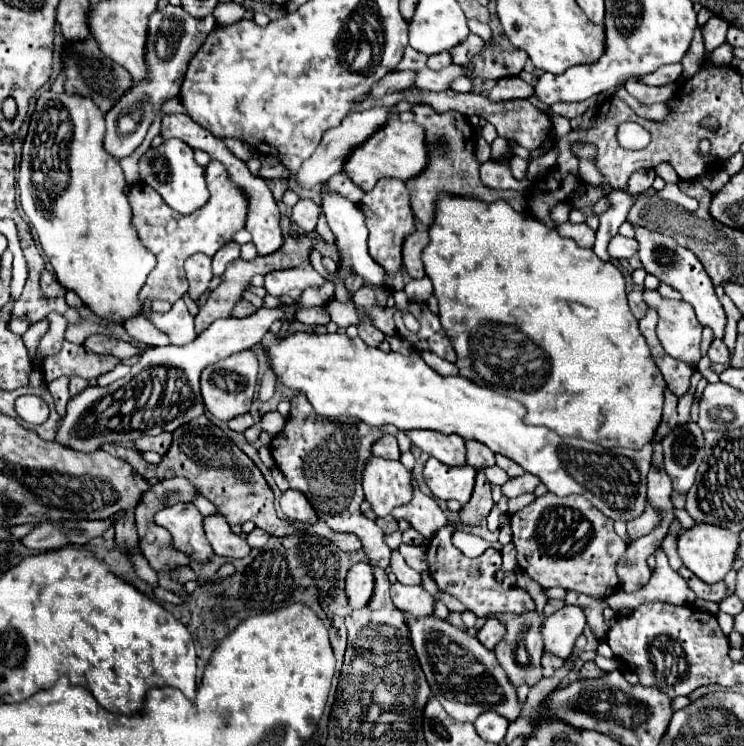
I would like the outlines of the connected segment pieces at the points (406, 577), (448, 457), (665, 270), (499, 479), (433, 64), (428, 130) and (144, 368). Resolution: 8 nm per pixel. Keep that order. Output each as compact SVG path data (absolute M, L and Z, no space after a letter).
M399 551L391 553L391 571L395 573L395 579L405 583L405 585L421 585L421 575L417 571L413 571L405 559L401 559Z
M413 429L405 431L405 435L429 453L431 457L437 457L445 465L465 465L465 443L459 435L445 435L439 431L429 431L429 429Z
M633 225L633 229L635 229L635 239L639 241L639 259L645 267L645 271L653 273L659 281L665 281L671 287L675 287L683 295L683 301L691 303L691 307L695 309L695 315L701 321L701 325L711 327L715 337L721 339L723 329L725 329L725 313L723 313L723 307L721 307L721 303L715 295L711 277L707 275L707 271L701 265L701 261L697 259L697 255L693 251L681 247L673 237L667 237L663 233L649 231L649 229L637 227L637 225Z
M493 465L493 467L479 467L479 471L485 473L487 479L489 479L491 483L495 483L495 485L503 485L503 483L509 479L509 475L507 475L501 467L497 467L497 465Z
M443 51L443 53L437 53L437 55L431 55L429 61L427 61L427 67L429 69L443 69L447 65L451 65L453 59L451 59L451 53L449 51Z
M415 103L411 107L415 115L415 123L425 129L425 147L427 147L427 167L417 175L405 181L409 195L411 195L411 209L415 217L423 223L429 225L433 219L435 211L435 197L439 191L447 191L453 195L475 195L483 201L497 201L505 199L509 201L509 191L501 189L491 189L481 183L479 179L479 161L475 157L475 129L469 123L465 115L459 111L447 111L447 113L437 113L431 105L427 103Z
M327 279L321 287L309 287L293 305L281 305L275 309L259 309L257 313L237 319L217 319L207 327L193 343L183 347L165 345L147 349L131 373L107 387L89 385L85 391L73 395L67 403L67 413L61 417L55 441L81 453L93 453L105 443L127 445L143 435L159 435L163 431L175 431L179 425L195 419L203 413L203 399L199 393L199 375L207 365L229 357L231 353L245 351L259 343L269 331L271 323L279 319L295 319L299 307L325 307L333 301L335 281Z

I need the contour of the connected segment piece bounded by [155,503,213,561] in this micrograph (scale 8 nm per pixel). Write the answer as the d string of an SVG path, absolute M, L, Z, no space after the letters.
M175 503L163 507L155 515L155 523L165 527L173 535L173 543L179 551L193 555L199 561L207 561L213 555L203 531L203 515L193 503Z

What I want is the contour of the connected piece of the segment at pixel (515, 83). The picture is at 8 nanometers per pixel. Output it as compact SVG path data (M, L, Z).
M503 77L489 91L489 99L507 101L507 99L527 99L535 93L535 87L525 83L521 77Z

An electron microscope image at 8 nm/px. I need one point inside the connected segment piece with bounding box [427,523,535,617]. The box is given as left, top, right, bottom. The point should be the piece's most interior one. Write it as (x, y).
(475, 582)

